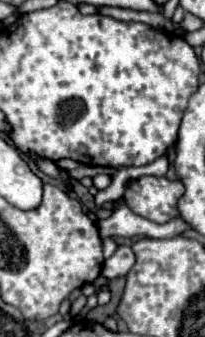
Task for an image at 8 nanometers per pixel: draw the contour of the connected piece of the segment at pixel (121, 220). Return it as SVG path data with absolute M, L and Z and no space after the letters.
M123 198L115 202L113 214L107 220L98 221L98 229L101 238L113 238L116 236L133 238L133 236L149 236L149 238L173 238L181 232L189 230L185 222L179 222L179 218L173 218L165 224L155 224L147 218L141 218L133 214L125 204Z

